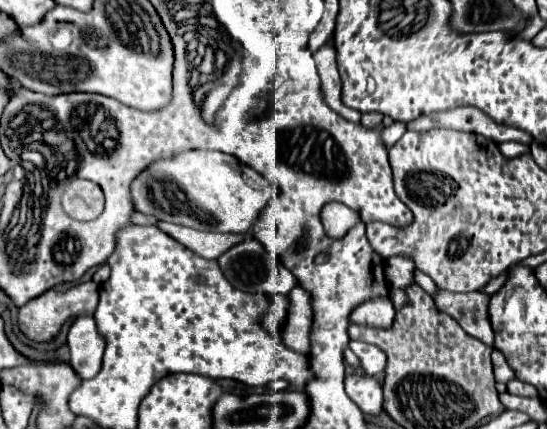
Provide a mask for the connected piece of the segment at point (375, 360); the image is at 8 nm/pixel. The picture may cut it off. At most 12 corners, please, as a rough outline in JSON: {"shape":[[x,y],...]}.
{"shape":[[351,341],[365,375],[383,371],[387,357],[375,345]]}

